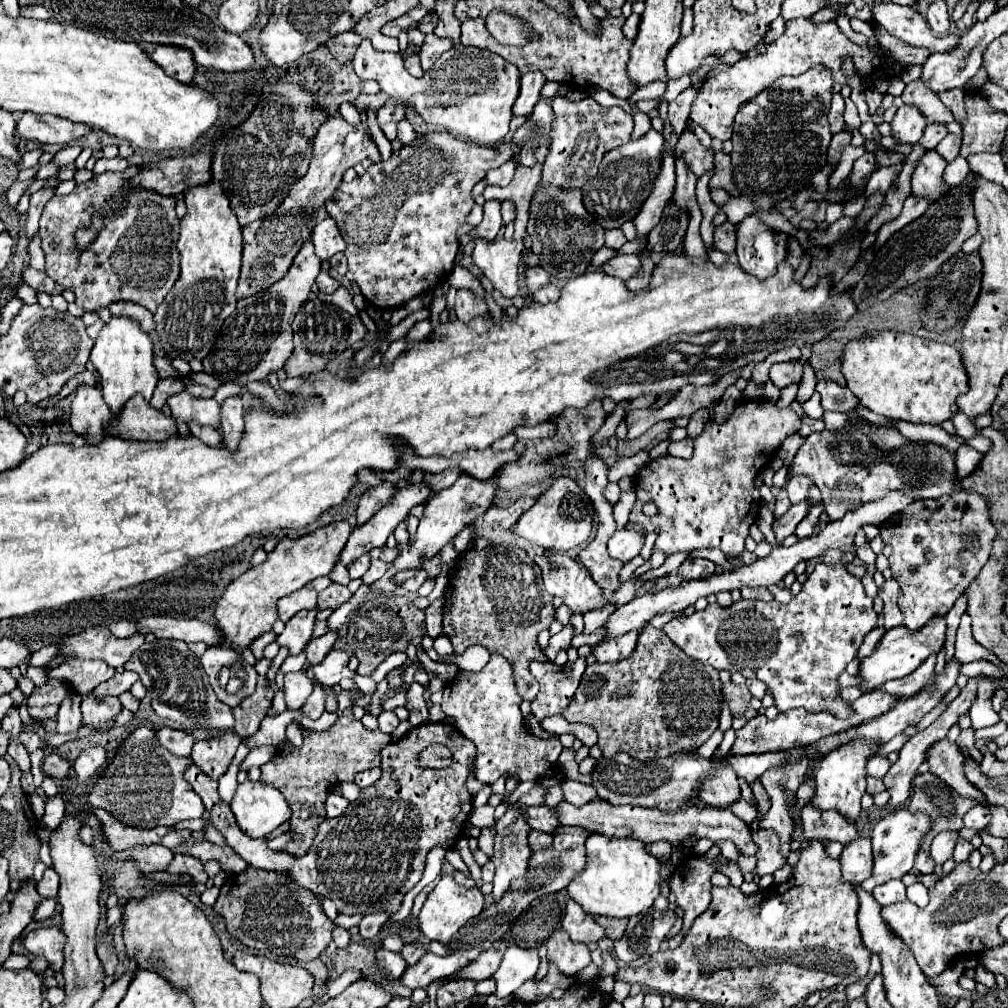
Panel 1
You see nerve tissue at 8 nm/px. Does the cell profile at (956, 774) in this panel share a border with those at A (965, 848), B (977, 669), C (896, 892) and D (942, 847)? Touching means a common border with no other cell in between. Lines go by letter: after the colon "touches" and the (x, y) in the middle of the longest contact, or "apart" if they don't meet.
A: apart
B: apart
C: apart
D: apart

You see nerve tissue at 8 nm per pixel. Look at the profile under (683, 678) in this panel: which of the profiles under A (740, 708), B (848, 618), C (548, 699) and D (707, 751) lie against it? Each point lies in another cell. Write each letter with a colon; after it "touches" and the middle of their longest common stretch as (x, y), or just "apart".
A: touches (721, 692)
B: touches (685, 652)
C: touches (575, 692)
D: touches (707, 739)

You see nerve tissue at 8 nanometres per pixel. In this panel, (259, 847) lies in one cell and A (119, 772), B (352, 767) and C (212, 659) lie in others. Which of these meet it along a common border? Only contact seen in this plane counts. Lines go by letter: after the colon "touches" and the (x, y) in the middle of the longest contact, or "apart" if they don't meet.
A: touches (192, 787)
B: touches (314, 835)
C: apart

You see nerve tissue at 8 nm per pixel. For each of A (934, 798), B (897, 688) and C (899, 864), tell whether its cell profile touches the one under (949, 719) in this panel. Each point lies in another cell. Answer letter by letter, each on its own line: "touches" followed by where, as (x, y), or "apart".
A: touches (911, 790)
B: apart
C: touches (896, 809)

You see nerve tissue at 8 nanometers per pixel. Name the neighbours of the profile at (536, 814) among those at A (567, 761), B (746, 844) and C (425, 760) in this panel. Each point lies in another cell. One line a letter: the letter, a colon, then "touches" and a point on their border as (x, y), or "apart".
A: apart
B: touches (558, 817)
C: apart

